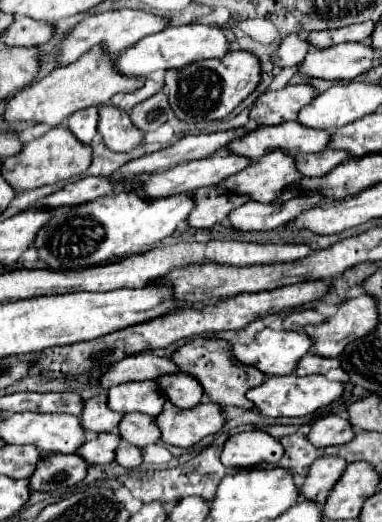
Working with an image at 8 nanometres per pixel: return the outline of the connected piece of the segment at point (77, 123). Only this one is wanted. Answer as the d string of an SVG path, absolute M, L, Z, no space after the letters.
M90 107L90 109L82 109L74 115L70 115L68 119L68 127L70 131L86 145L92 143L92 139L98 133L98 107Z

